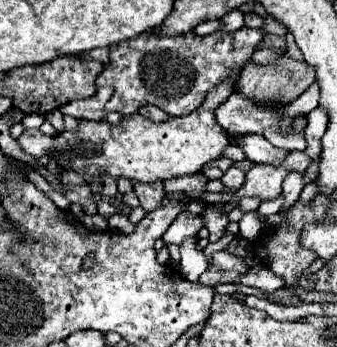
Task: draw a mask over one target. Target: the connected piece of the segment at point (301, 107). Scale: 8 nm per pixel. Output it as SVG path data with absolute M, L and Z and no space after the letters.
M313 83L297 101L293 101L291 105L283 107L283 117L279 119L279 129L287 129L287 123L291 123L291 117L297 117L301 113L309 113L317 107L319 103L319 87L315 87L317 83Z

